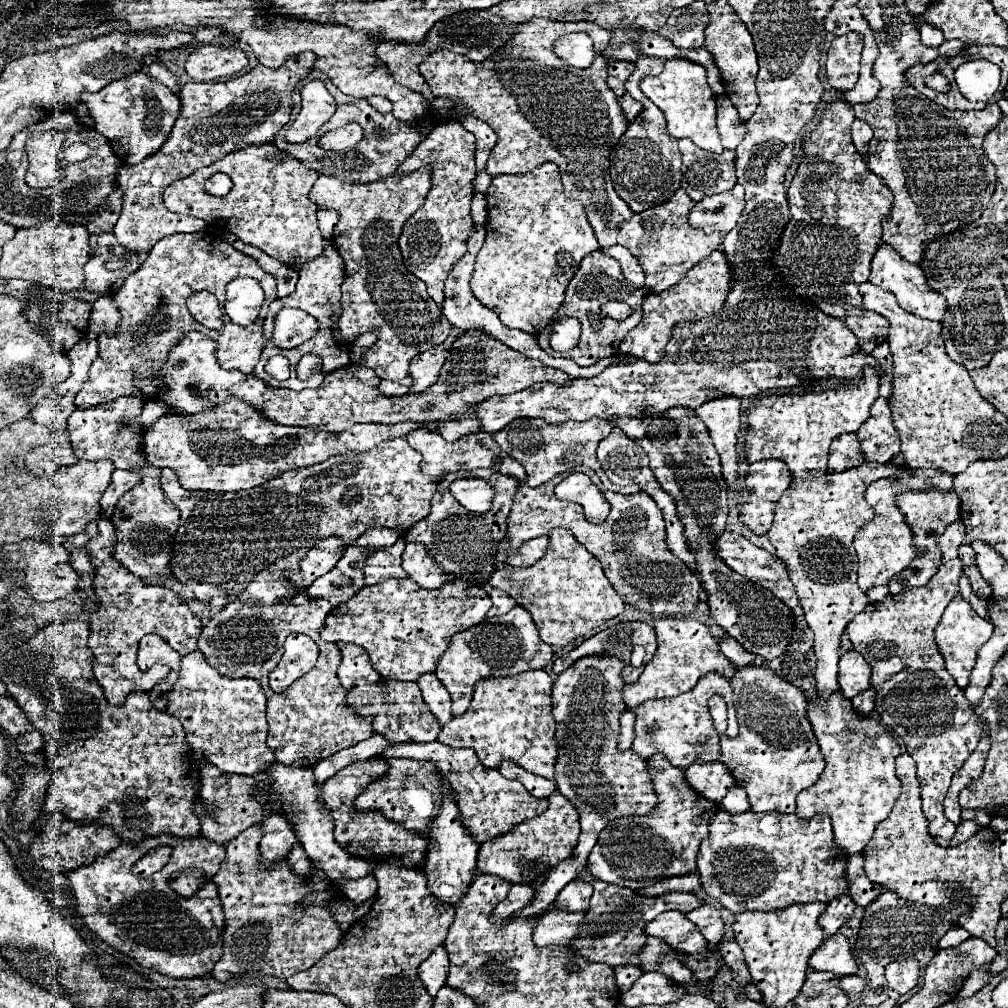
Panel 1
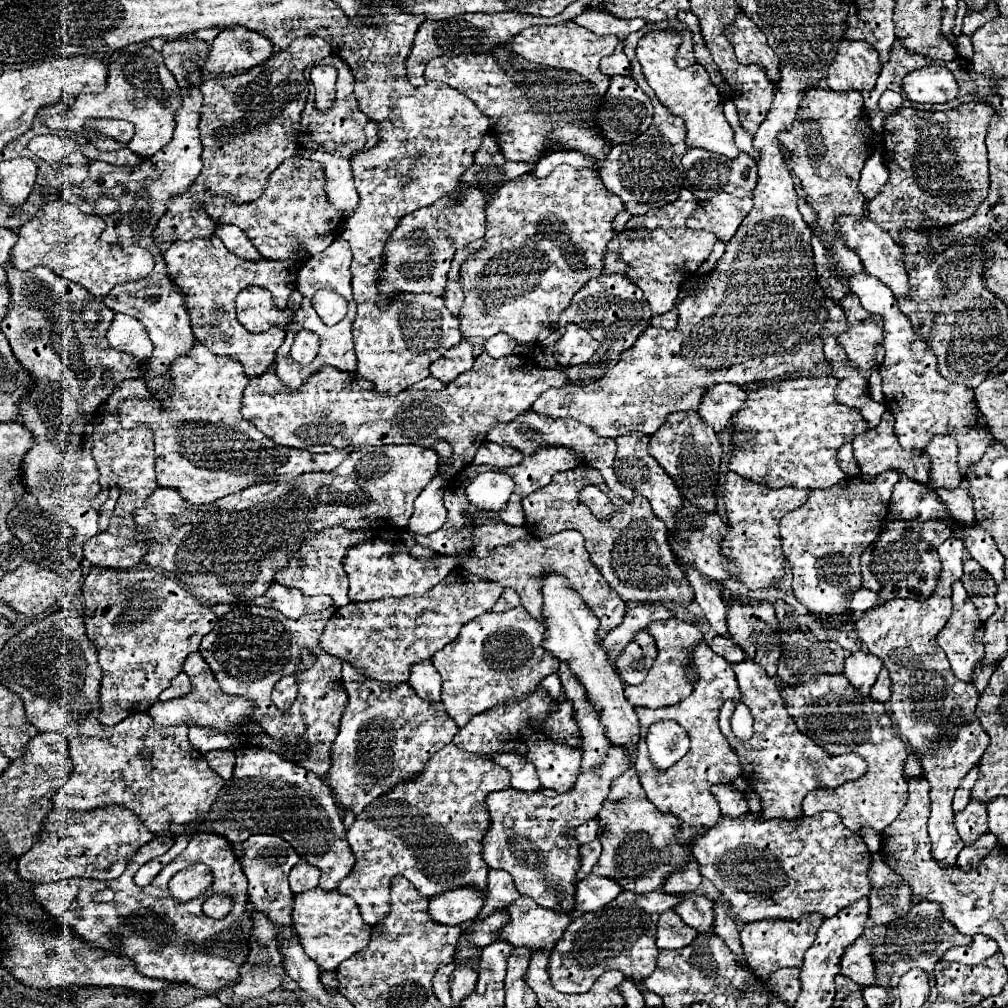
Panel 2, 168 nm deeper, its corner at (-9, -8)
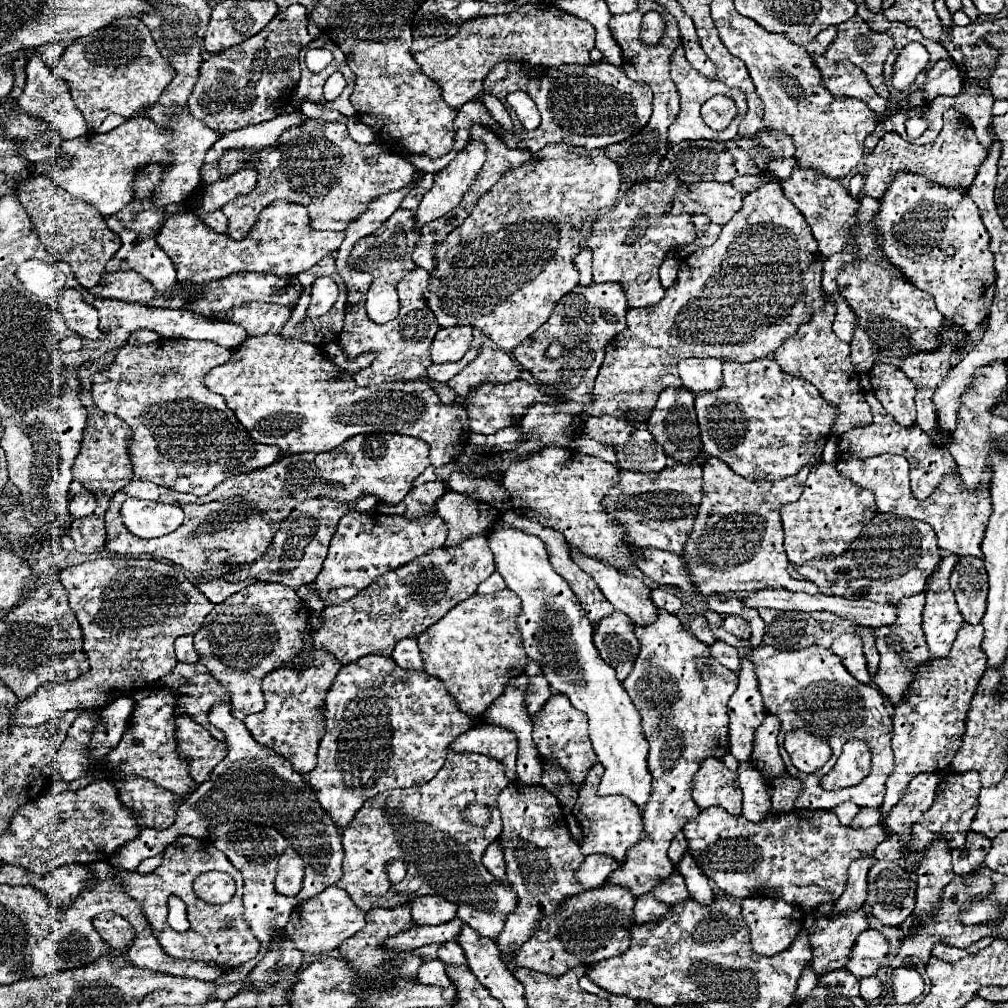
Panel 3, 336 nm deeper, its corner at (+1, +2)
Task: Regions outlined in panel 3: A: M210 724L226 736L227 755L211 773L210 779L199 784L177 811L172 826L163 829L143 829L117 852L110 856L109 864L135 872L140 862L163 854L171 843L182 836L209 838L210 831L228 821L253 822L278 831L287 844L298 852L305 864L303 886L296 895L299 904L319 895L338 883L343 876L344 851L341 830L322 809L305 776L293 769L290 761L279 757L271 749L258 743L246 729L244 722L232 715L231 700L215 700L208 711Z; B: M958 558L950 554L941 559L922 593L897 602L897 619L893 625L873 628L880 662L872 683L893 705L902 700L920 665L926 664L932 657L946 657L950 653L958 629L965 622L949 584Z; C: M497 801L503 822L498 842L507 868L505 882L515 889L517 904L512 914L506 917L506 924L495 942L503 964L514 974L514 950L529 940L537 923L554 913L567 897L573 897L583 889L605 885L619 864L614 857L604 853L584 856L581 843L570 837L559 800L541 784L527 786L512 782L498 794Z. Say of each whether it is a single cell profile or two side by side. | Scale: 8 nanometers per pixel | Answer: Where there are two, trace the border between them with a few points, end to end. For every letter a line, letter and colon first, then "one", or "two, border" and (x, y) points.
A: one
B: two, border (926, 589), (920, 624), (925, 643), (933, 656)
C: two, border (585, 856), (575, 870), (575, 876), (584, 888)

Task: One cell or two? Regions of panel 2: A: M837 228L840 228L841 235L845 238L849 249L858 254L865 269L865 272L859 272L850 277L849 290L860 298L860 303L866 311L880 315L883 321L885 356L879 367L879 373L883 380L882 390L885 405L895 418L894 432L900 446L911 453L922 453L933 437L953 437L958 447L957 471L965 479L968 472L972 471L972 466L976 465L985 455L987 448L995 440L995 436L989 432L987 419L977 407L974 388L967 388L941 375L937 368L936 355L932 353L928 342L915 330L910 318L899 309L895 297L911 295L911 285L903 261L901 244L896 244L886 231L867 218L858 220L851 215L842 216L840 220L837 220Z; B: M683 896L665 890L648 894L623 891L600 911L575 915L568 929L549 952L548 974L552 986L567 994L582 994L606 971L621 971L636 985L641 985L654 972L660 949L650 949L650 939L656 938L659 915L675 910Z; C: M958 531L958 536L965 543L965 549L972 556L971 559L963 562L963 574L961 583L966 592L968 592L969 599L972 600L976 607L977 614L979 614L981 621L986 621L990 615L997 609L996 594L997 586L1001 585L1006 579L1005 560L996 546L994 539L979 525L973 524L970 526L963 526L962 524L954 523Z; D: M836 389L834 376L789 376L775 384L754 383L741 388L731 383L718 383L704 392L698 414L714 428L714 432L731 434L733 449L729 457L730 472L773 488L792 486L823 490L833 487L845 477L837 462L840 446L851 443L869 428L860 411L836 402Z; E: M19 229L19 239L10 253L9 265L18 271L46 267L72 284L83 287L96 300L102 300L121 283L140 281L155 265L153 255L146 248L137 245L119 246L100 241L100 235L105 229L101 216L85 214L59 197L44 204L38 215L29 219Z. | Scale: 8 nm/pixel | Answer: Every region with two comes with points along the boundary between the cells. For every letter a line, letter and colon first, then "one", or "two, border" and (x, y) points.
A: two, border (865, 272), (872, 274), (883, 282), (895, 296)
B: one
C: two, border (971, 559), (973, 558), (982, 567), (993, 579), (996, 586)
D: two, border (740, 388), (746, 393), (746, 398), (731, 418), (730, 432)
E: one

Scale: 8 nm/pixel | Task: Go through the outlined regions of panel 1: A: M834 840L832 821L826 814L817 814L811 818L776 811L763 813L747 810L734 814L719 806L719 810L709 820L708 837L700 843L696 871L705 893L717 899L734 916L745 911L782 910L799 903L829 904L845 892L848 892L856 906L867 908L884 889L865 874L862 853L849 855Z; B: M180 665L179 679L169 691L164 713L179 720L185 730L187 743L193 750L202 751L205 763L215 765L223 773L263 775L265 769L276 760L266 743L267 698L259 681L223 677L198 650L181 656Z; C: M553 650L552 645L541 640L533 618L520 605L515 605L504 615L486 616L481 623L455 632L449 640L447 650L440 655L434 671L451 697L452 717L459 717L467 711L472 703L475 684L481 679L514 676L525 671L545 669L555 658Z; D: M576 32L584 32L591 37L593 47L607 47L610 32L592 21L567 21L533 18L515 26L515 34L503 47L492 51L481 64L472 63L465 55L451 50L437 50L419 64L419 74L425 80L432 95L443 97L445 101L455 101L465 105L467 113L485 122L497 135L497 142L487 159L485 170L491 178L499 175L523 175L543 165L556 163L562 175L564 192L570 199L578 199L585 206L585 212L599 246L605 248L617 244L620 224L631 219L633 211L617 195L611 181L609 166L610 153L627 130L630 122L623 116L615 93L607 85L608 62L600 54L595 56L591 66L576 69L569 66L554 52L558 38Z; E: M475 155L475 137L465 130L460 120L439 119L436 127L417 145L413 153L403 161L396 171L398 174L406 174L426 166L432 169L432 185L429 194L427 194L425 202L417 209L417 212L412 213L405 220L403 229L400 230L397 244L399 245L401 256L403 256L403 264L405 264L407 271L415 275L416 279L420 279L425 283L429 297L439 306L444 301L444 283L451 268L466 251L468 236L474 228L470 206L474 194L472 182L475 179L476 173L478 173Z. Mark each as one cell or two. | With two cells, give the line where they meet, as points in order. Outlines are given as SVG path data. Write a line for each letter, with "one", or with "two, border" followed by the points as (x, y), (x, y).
A: two, border (850, 855), (847, 858), (845, 869), (848, 891)
B: one
C: one
D: one
E: one

